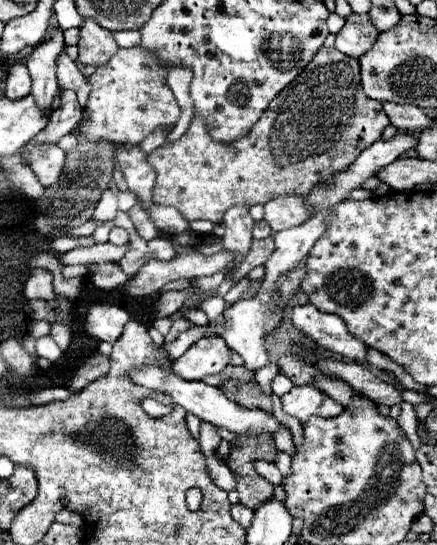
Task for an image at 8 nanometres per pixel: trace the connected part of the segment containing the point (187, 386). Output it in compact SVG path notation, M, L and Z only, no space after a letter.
M161 366L133 368L133 370L129 370L129 378L137 386L145 386L149 390L157 390L157 392L163 392L163 394L171 396L173 402L179 404L179 406L183 406L187 412L193 412L201 420L211 422L215 426L223 426L223 428L227 428L227 430L231 430L235 434L257 436L257 432L263 432L263 430L267 430L269 434L275 434L281 428L281 422L275 416L269 416L269 414L265 414L261 410L245 410L245 408L239 408L219 388L207 386L207 384L203 384L199 380L185 380L185 378L177 376L173 370L165 370Z

